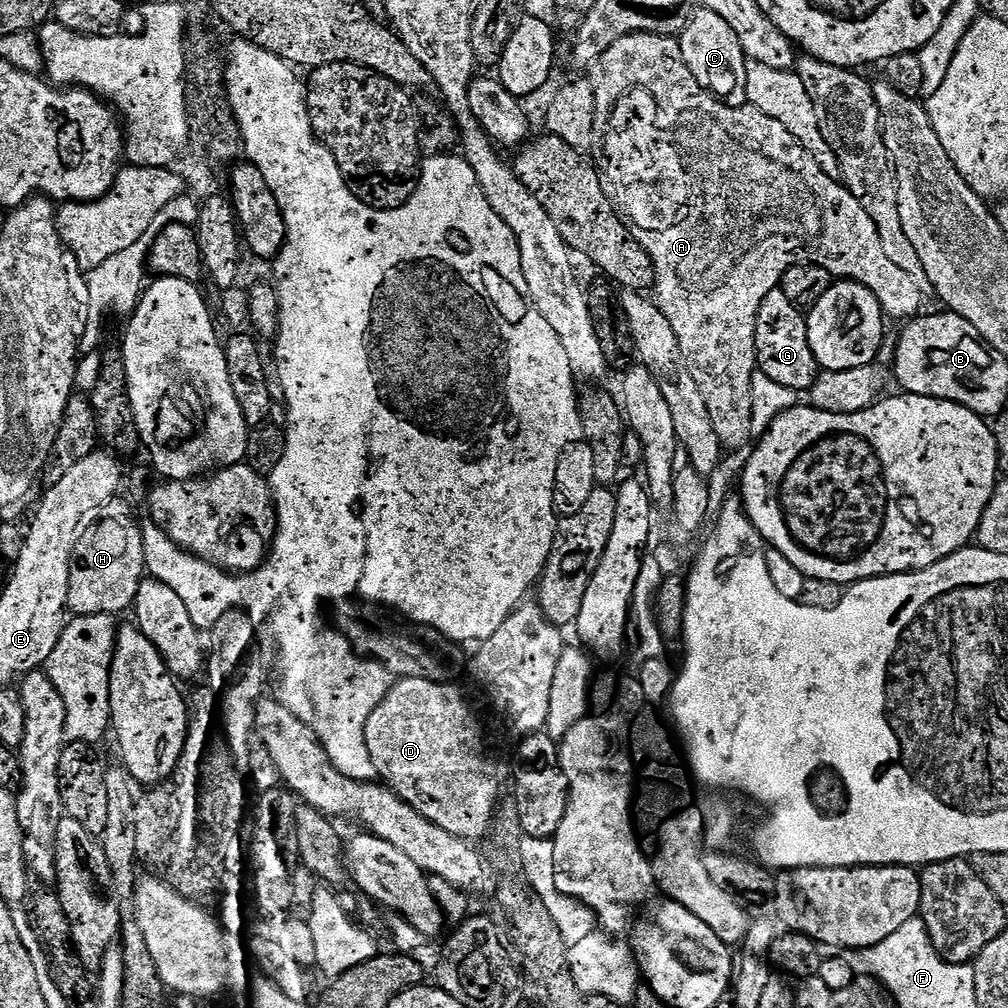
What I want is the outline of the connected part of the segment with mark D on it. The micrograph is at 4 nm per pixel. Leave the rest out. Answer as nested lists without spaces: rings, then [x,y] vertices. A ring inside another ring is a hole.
[[[521,603],[520,607],[506,618],[506,622],[502,622],[502,626],[498,626],[498,630],[494,630],[494,634],[490,634],[490,638],[484,641],[478,656],[470,661],[472,673],[468,676],[468,685],[465,688],[459,688],[456,684],[444,684],[448,682],[441,682],[440,680],[427,680],[421,676],[405,676],[393,683],[391,690],[386,694],[386,698],[382,698],[382,702],[378,702],[378,706],[374,706],[374,712],[370,714],[370,718],[366,722],[364,730],[366,750],[370,752],[370,762],[374,764],[377,777],[387,787],[391,788],[401,800],[405,800],[419,816],[426,818],[434,826],[446,830],[447,834],[452,834],[467,842],[483,841],[492,825],[498,801],[502,796],[500,794],[500,764],[492,757],[492,751],[499,744],[506,743],[507,740],[513,739],[512,741],[515,741],[517,738],[531,736],[532,733],[541,731],[548,723],[550,688],[554,686],[554,674],[558,671],[558,660],[562,658],[566,641],[564,641],[563,634],[560,633],[563,631],[557,625],[549,622],[539,603],[528,603]]]

